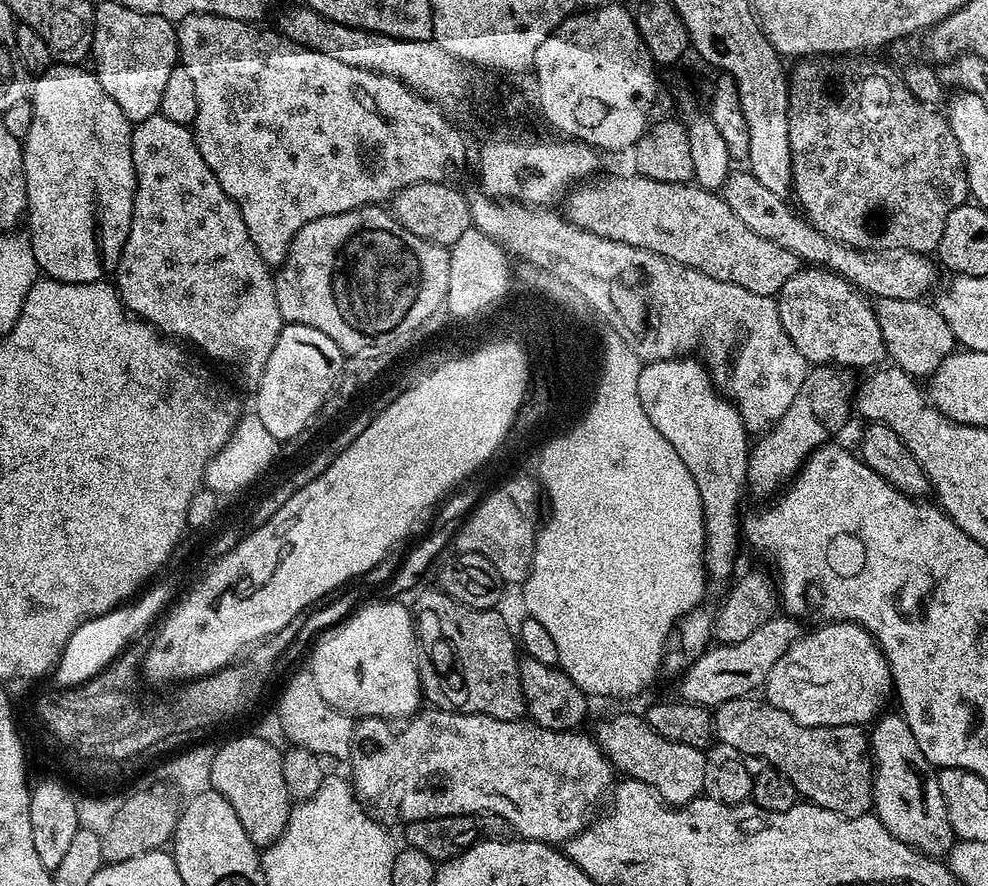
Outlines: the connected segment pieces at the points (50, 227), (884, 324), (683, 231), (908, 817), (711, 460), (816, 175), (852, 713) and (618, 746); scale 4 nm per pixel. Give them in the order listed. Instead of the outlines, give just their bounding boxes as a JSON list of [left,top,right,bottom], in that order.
[[22,63,136,284],[874,298,957,378],[562,174,802,297],[870,715,957,858],[636,358,750,580],[788,54,969,253],[763,622,893,728],[594,712,710,806]]

